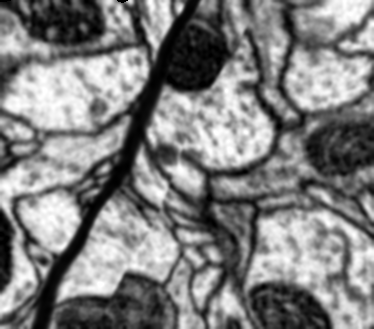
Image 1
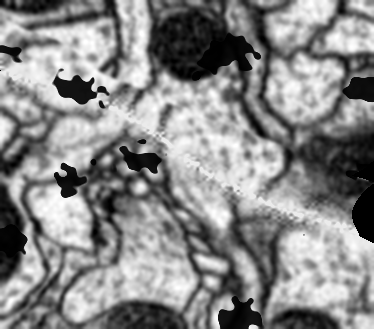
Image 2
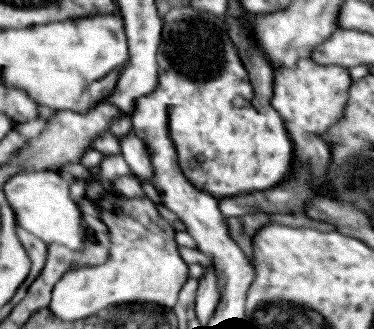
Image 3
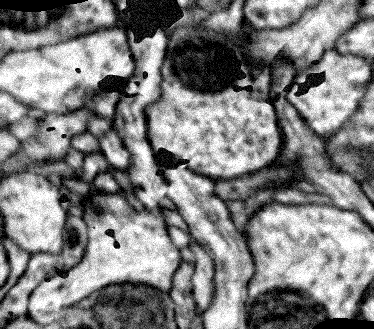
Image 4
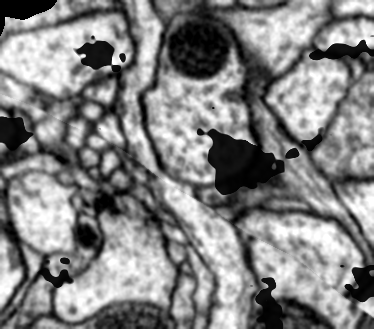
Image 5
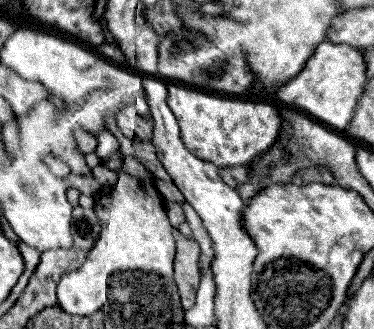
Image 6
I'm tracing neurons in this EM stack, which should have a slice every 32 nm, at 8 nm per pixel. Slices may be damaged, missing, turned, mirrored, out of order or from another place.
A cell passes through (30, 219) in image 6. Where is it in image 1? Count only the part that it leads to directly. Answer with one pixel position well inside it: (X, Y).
(54, 217)

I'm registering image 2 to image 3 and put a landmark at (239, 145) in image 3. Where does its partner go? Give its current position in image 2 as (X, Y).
(229, 143)

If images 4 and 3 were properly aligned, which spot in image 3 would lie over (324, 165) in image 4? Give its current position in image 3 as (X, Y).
(330, 189)

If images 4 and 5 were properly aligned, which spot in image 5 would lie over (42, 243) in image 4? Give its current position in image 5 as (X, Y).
(58, 242)

